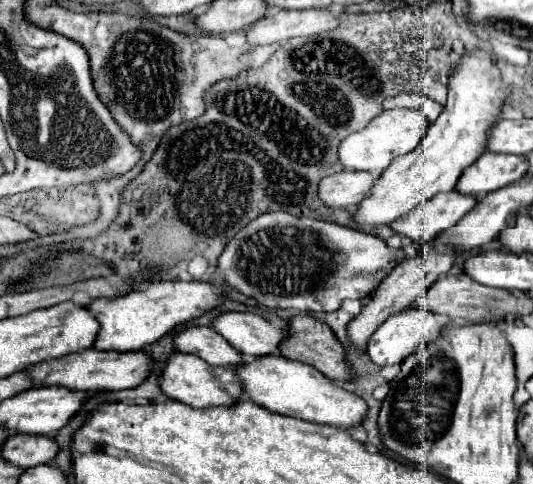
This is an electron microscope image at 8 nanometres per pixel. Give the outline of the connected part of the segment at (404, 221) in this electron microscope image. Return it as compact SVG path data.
M452 189L426 199L420 207L396 219L390 227L416 243L426 243L448 227L454 227L468 211L472 211L476 203L478 199L474 195L460 195Z

